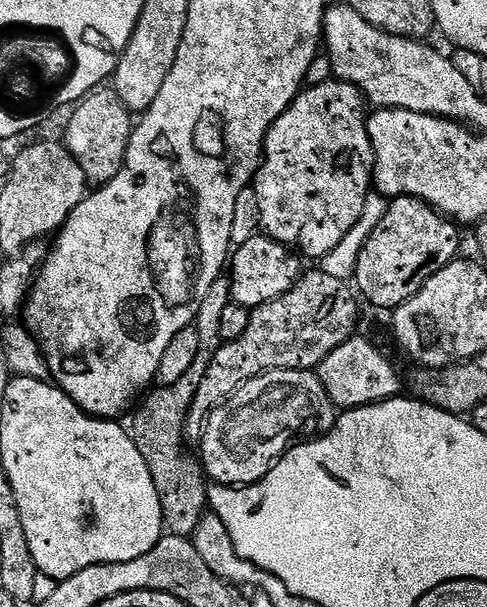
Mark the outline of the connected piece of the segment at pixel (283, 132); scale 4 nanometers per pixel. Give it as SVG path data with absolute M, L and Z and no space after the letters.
M331 78L324 80L321 84L305 87L296 100L288 107L284 113L276 119L274 126L268 132L264 140L264 158L260 165L260 171L256 173L254 185L257 190L258 206L261 208L260 228L267 235L287 246L297 244L301 253L309 252L312 256L324 256L327 252L332 252L348 235L352 232L352 227L364 216L364 207L368 204L368 191L374 188L374 169L376 167L376 151L372 148L372 133L370 131L370 116L364 113L366 97L356 85L348 80Z

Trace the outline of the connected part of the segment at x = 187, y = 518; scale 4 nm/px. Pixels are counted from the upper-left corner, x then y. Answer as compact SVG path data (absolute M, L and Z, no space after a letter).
M201 346L198 358L190 365L190 370L178 378L178 382L170 382L153 387L143 397L140 408L140 428L148 435L148 444L144 448L144 456L152 471L160 501L164 507L165 525L173 533L192 534L203 519L209 507L209 481L201 461L184 449L184 432L188 428L188 411L194 402L196 387L206 378L206 370L212 361L212 352Z

